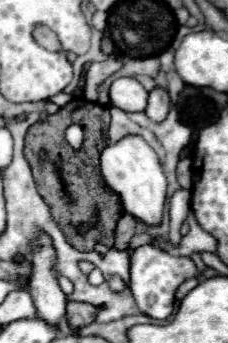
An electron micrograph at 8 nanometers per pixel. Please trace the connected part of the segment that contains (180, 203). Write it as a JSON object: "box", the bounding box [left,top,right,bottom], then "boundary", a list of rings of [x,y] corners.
{"box":[170,190,190,246],"boundary":[[[178,190],[170,198],[170,242],[174,246],[180,246],[180,226],[190,210],[190,190]]]}

